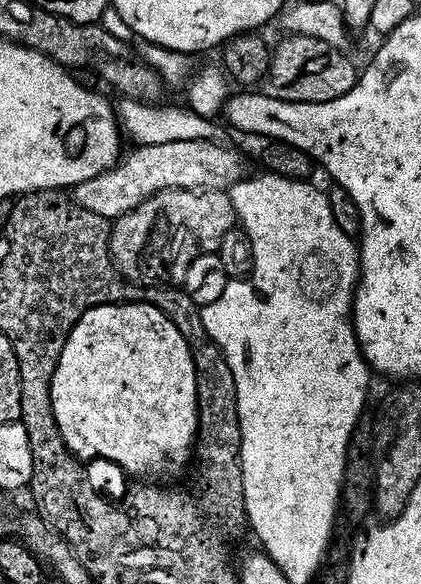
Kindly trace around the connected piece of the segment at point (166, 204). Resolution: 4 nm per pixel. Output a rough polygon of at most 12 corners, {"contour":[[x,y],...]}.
{"contour":[[167,188],[111,221],[131,284],[176,286],[236,223],[227,191]]}

